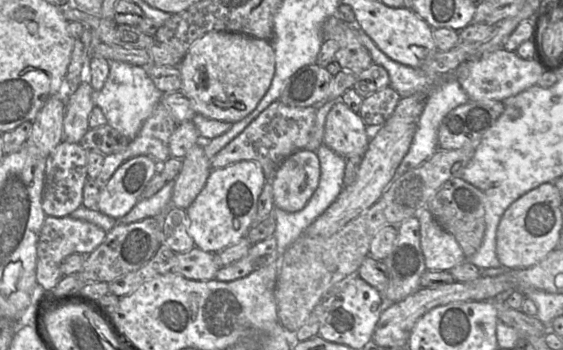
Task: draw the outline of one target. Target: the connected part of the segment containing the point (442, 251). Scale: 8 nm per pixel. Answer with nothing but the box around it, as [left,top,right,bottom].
[415,207,467,270]

